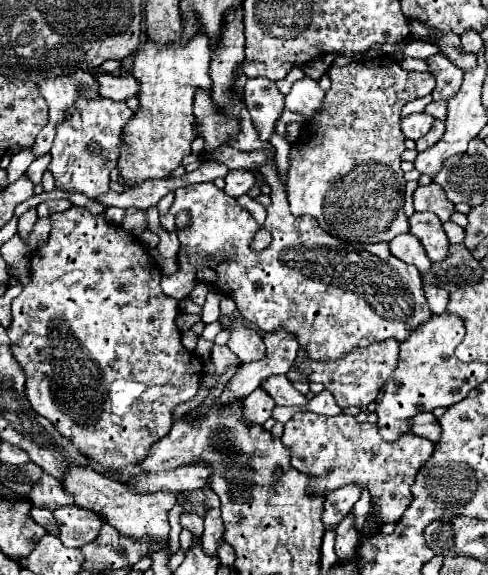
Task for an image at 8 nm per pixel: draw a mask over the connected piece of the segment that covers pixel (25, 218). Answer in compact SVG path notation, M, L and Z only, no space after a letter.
M34 207L28 209L24 215L20 215L20 219L18 219L18 233L22 235L22 239L26 239L26 235L32 231L32 225L36 223L36 219L38 219L38 213L36 213Z

